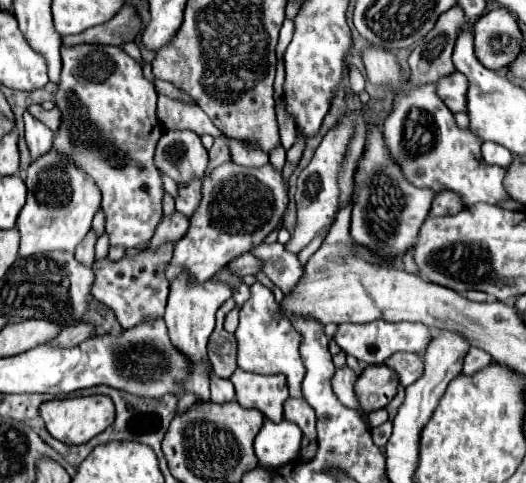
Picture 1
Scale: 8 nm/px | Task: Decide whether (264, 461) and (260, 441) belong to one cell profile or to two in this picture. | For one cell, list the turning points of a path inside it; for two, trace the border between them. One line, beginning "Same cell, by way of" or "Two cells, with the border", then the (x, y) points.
Same cell, by way of (261, 456)

